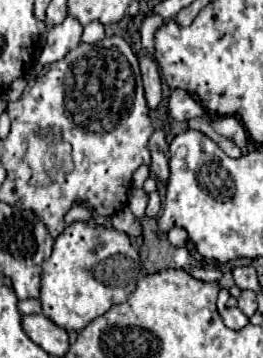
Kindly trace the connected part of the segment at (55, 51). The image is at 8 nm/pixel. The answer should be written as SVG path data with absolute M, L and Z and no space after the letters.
M67 16L63 24L53 26L47 32L47 44L45 44L41 56L37 58L37 66L31 70L29 79L39 75L45 64L53 64L53 62L65 58L67 52L77 48L81 44L81 32L83 32L83 26L73 16Z

